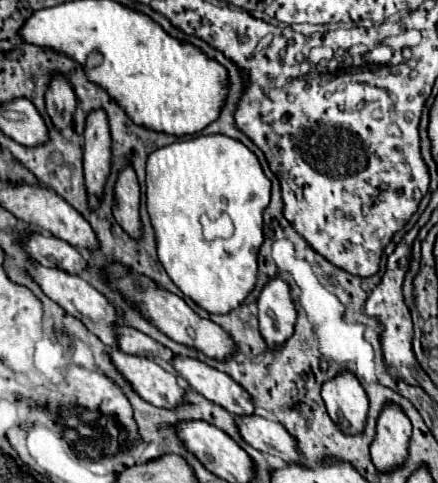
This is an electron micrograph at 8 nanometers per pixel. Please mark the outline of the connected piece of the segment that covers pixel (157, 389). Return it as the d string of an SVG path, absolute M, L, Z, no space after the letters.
M109 349L109 355L115 367L147 403L163 409L177 409L185 401L185 391L177 385L177 377L157 361L127 355L121 349Z

